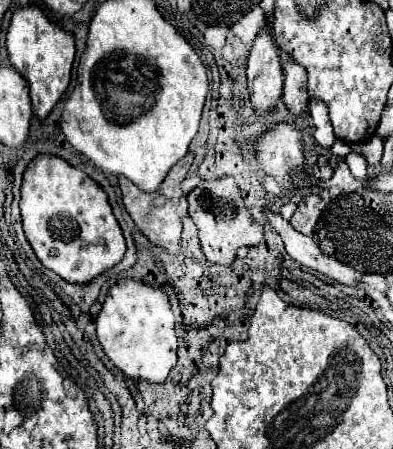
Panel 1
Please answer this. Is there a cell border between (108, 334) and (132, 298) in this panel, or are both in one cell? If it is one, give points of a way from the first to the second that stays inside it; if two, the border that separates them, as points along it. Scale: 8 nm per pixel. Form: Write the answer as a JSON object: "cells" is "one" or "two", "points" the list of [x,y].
{"cells":"one","points":[[126,325],[128,314]]}

